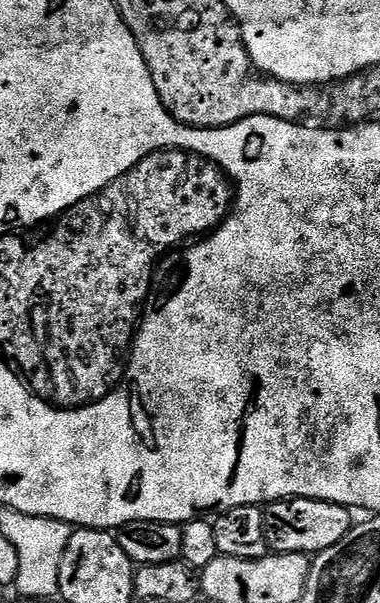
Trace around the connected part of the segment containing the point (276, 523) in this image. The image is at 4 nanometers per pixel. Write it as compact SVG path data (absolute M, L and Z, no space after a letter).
M289 498L270 502L263 507L266 520L266 540L269 551L277 554L307 554L315 556L326 548L334 548L351 532L353 511L333 502L319 502L313 498Z

